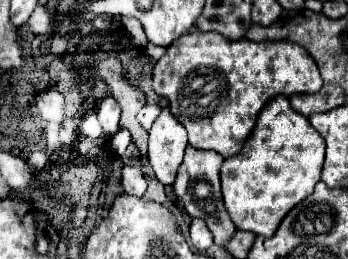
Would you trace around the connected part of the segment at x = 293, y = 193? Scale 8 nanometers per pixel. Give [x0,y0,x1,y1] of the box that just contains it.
[222,95,324,237]

